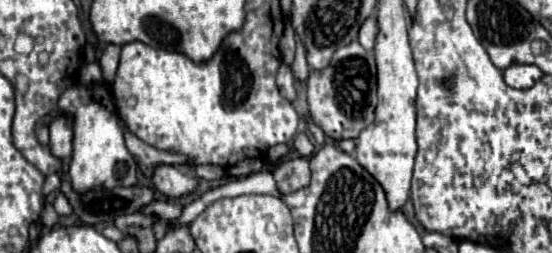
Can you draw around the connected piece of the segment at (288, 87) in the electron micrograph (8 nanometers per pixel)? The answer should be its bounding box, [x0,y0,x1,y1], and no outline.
[276,62,296,100]

